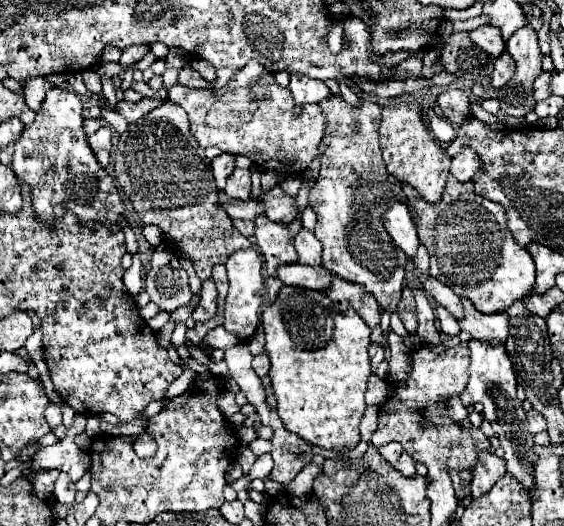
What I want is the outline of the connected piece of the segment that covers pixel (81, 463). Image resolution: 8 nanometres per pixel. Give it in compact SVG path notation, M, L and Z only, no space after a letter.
M76 415L74 425L68 429L68 435L64 437L64 441L54 443L52 447L44 447L40 453L36 453L36 457L32 459L32 463L34 463L32 471L60 469L60 471L68 473L70 479L74 479L74 483L76 483L90 469L88 453L78 449L74 443L74 437L78 433L84 433L84 427L86 427L86 417Z

